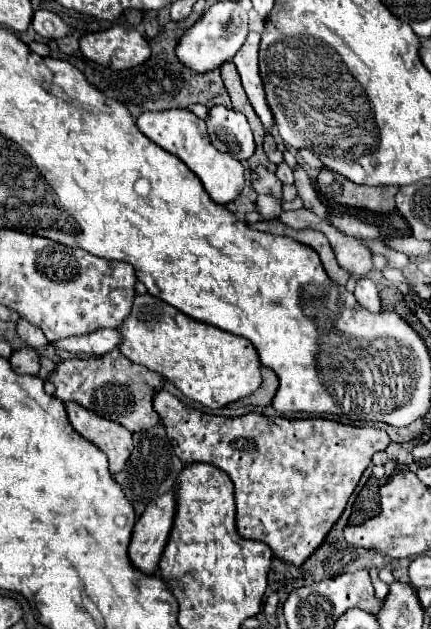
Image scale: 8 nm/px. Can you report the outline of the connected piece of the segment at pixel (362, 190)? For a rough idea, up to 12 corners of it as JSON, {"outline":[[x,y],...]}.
{"outline":[[323,167],[317,187],[325,199],[347,207],[389,213],[395,185],[353,185]]}

